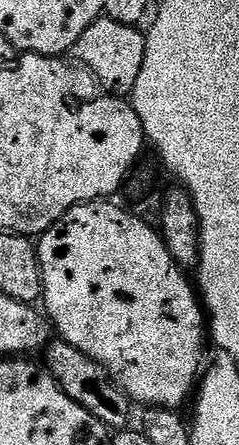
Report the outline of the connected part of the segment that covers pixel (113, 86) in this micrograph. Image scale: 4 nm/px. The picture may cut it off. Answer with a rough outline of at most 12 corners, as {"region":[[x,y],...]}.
{"region":[[97,19],[73,58],[101,90],[129,96],[146,36],[133,23]]}

